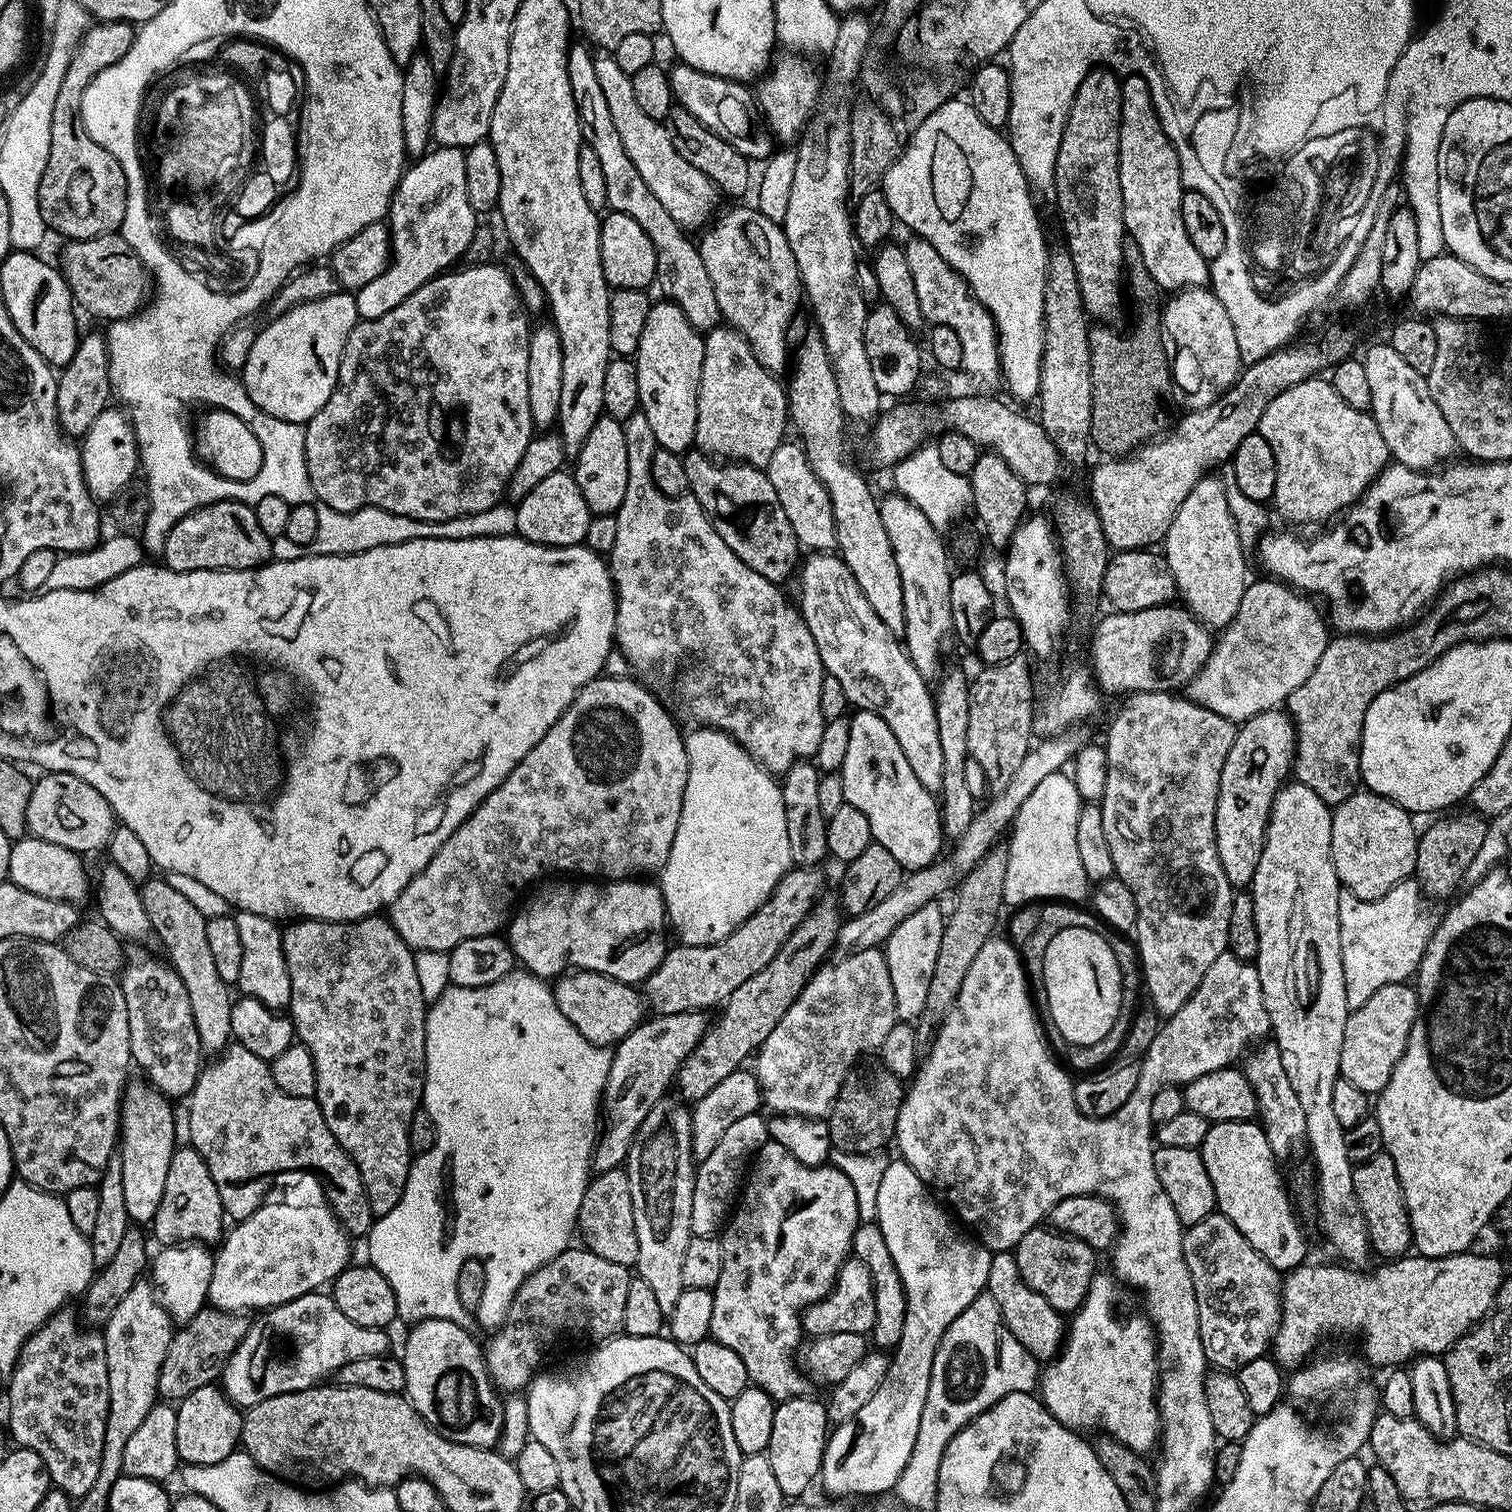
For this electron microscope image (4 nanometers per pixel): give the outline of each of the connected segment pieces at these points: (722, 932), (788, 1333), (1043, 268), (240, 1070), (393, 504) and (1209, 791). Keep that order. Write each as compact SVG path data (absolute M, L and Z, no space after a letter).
M696 726L691 729L692 733L684 736L684 745L688 755L688 777L686 778L686 794L682 798L682 814L678 822L678 834L674 834L674 846L670 846L670 858L666 866L658 873L658 887L664 899L667 923L676 931L676 940L681 944L690 946L702 946L703 944L717 944L722 938L736 929L746 918L750 918L760 909L762 902L770 898L774 886L793 867L792 855L790 854L790 838L786 834L786 806L782 806L782 794L777 777L767 772L759 762L732 736L725 732L719 732L716 728Z
M774 1139L758 1149L738 1207L719 1237L722 1274L718 1274L718 1282L712 1289L714 1314L710 1318L710 1336L722 1342L722 1346L730 1346L746 1365L749 1381L777 1402L809 1395L810 1380L796 1357L802 1344L801 1313L824 1299L834 1286L838 1270L851 1253L852 1239L861 1222L854 1186L850 1186L850 1178L846 1178L840 1168L806 1166Z
M950 98L941 108L934 110L929 116L923 117L919 121L916 133L908 140L908 145L903 145L902 151L897 155L894 166L885 174L882 181L882 191L886 202L890 202L890 210L896 215L897 221L901 225L905 224L909 228L909 233L921 236L942 258L953 268L962 279L968 284L968 288L976 296L976 301L980 303L996 324L996 335L1000 342L1000 371L1002 380L1008 383L1008 388L1012 391L1011 399L1032 400L1037 399L1040 390L1040 367L1042 366L1042 350L1044 349L1044 291L1046 290L1046 274L1048 273L1048 253L1050 244L1044 241L1044 228L1040 225L1040 216L1036 213L1036 208L1032 205L1034 193L1028 187L1028 179L1022 174L1022 166L1018 162L1016 152L1012 149L1012 141L999 128L986 126L967 99Z
M229 1043L219 1056L201 1067L200 1077L192 1095L187 1097L186 1107L190 1114L191 1147L198 1154L202 1154L210 1170L210 1178L214 1178L214 1186L218 1186L218 1198L222 1198L224 1215L229 1221L239 1222L250 1218L250 1214L260 1208L262 1197L255 1180L260 1180L263 1176L272 1178L281 1172L293 1172L303 1168L319 1176L324 1191L328 1193L328 1204L332 1207L332 1213L349 1237L367 1237L374 1217L370 1210L370 1198L366 1198L362 1174L358 1174L358 1166L354 1166L350 1154L342 1150L338 1138L330 1134L330 1126L326 1126L326 1118L322 1118L322 1110L315 1099L294 1098L278 1090L269 1061L258 1058L258 1054L250 1054L246 1046Z
M489 262L464 266L461 269L461 272L449 270L418 286L418 290L414 290L414 294L410 294L406 302L398 302L398 306L394 306L390 314L382 314L382 318L377 320L360 320L354 326L350 338L346 338L334 390L326 406L322 406L322 410L318 410L318 414L308 420L304 430L306 470L312 495L323 507L335 512L381 508L390 510L390 514L402 514L406 518L442 522L450 518L462 518L466 514L484 516L494 505L505 499L510 478L518 462L522 462L522 454L526 454L534 435L526 387L526 369L530 359L530 316L520 300L516 283L507 267L499 268L496 262Z
M1134 692L1127 697L1128 700L1124 704L1124 709L1117 714L1112 720L1112 725L1108 728L1108 744L1106 743L1106 751L1108 754L1108 773L1106 774L1106 794L1103 800L1099 801L1100 809L1102 810L1102 827L1106 829L1106 842L1110 845L1110 854L1114 858L1114 870L1116 871L1115 879L1121 880L1130 890L1130 894L1134 894L1134 902L1138 906L1138 918L1136 919L1136 927L1134 929L1134 943L1137 952L1140 954L1140 966L1142 969L1142 984L1152 995L1152 1000L1156 1004L1161 1004L1158 1008L1159 1015L1167 1018L1176 1012L1177 1008L1183 1006L1185 997L1183 995L1176 996L1171 1000L1168 997L1168 980L1181 980L1184 983L1185 993L1190 994L1198 986L1198 982L1202 982L1202 974L1206 974L1206 970L1210 970L1212 963L1218 959L1218 954L1228 951L1228 931L1230 930L1230 906L1232 905L1232 897L1234 889L1232 884L1226 878L1226 872L1222 870L1222 862L1218 862L1218 846L1216 845L1216 835L1214 834L1214 818L1216 817L1216 803L1218 802L1218 786L1220 785L1220 775L1222 774L1222 766L1226 766L1226 754L1230 754L1230 746L1234 746L1234 738L1236 737L1237 725L1231 720L1222 718L1222 714L1214 714L1214 710L1206 710L1202 706L1198 706L1192 700L1188 699L1187 695L1171 692Z

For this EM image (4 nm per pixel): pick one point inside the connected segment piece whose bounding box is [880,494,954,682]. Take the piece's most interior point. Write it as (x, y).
(922, 557)

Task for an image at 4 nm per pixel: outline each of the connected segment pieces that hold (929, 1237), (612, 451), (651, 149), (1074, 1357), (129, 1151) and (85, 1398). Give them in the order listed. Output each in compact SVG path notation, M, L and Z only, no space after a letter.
M899 1158L889 1159L886 1170L882 1170L882 1182L878 1182L878 1202L876 1203L876 1219L874 1222L882 1230L882 1238L886 1238L886 1247L890 1250L890 1258L894 1258L894 1266L898 1266L898 1278L902 1278L902 1286L906 1294L906 1322L902 1322L902 1338L898 1338L896 1347L891 1349L886 1378L882 1378L882 1386L878 1386L878 1390L874 1390L870 1402L866 1402L866 1406L862 1406L862 1410L858 1410L858 1414L854 1414L854 1418L835 1425L831 1429L828 1444L824 1448L824 1461L820 1467L818 1480L821 1485L824 1483L825 1490L829 1492L828 1496L832 1498L852 1498L850 1496L875 1498L881 1494L891 1493L895 1489L902 1470L906 1470L906 1462L910 1462L910 1453L913 1452L914 1441L918 1438L918 1422L922 1422L922 1406L926 1406L926 1390L930 1390L930 1370L934 1368L934 1354L938 1350L950 1322L954 1322L954 1318L958 1318L958 1314L962 1314L962 1310L966 1310L966 1306L970 1306L970 1302L974 1302L974 1298L978 1298L981 1292L987 1289L988 1279L990 1278L990 1262L994 1255L988 1247L969 1235L949 1215L945 1205L928 1191L928 1187L922 1182L922 1178L918 1178L918 1174L914 1174L911 1166L905 1160Z
M601 415L600 420L594 422L594 430L586 434L586 442L574 458L574 464L578 490L582 490L582 498L586 498L586 506L593 516L616 513L622 506L622 498L626 498L626 434L623 423L613 416Z
M604 50L597 51L594 70L598 73L598 82L602 86L602 95L606 97L610 115L614 117L614 127L622 138L622 146L626 146L626 154L630 154L630 162L634 162L638 174L642 174L646 186L650 186L658 202L662 202L663 208L680 228L703 229L717 215L716 203L722 200L720 189L710 182L710 178L706 178L706 174L702 174L702 170L690 166L690 162L686 162L686 158L674 150L674 142L670 142L670 134L666 134L663 123L650 118L650 114L644 113L638 106L632 77L622 70L622 66L618 66L615 55Z
M1108 1270L1097 1271L1090 1290L1077 1312L1071 1313L1059 1356L1043 1365L1038 1377L1038 1398L1062 1426L1074 1432L1113 1436L1130 1450L1148 1454L1160 1439L1160 1408L1156 1404L1156 1385L1160 1383L1160 1365L1156 1358L1156 1330L1147 1315L1123 1320L1116 1313L1122 1285Z
M147 1082L129 1083L124 1089L120 1106L120 1135L118 1154L122 1158L122 1182L126 1193L126 1214L136 1226L151 1225L158 1214L158 1202L162 1202L162 1190L166 1190L166 1174L170 1171L170 1158L176 1153L178 1141L174 1134L174 1108L168 1097Z
M69 1310L55 1312L22 1346L8 1380L8 1428L21 1448L34 1450L48 1467L49 1481L66 1495L85 1496L98 1479L108 1417L106 1342L96 1330L80 1332L81 1321Z

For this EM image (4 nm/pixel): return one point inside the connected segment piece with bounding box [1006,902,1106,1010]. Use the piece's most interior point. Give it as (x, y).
(1029, 929)

